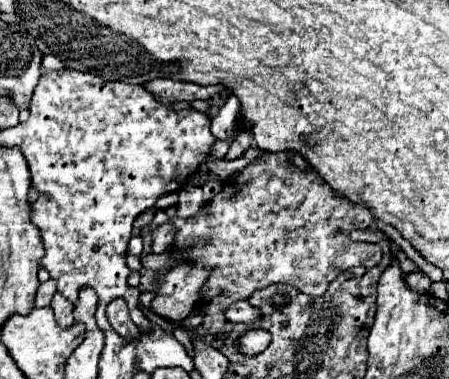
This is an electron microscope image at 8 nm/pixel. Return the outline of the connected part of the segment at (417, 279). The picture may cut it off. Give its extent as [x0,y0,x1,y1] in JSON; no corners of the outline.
[406,269,432,293]

